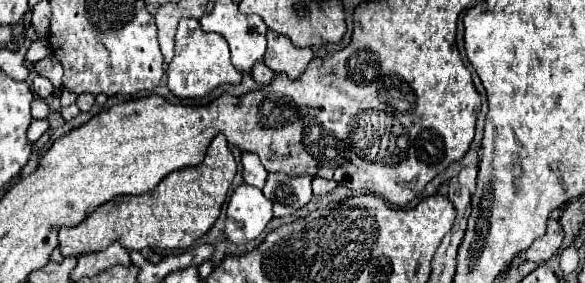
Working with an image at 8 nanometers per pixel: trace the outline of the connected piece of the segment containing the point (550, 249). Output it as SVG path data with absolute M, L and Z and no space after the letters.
M550 218L546 234L542 238L534 240L532 246L526 250L526 260L530 260L530 262L546 262L546 260L550 260L554 256L554 252L560 248L562 238L564 238L562 226L558 224L556 218Z

